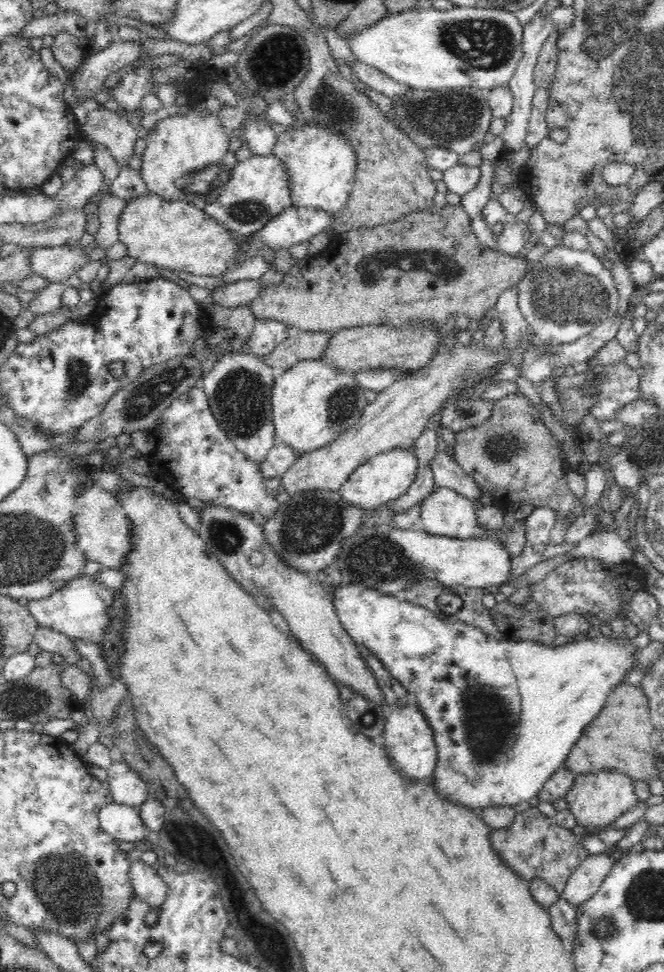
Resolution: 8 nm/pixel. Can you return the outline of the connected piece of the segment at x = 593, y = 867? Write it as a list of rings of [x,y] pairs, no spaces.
[[[604,853],[588,856],[568,880],[563,890],[563,899],[574,908],[582,906],[588,898],[592,898],[592,895],[598,892],[598,888],[616,862],[613,855]]]

